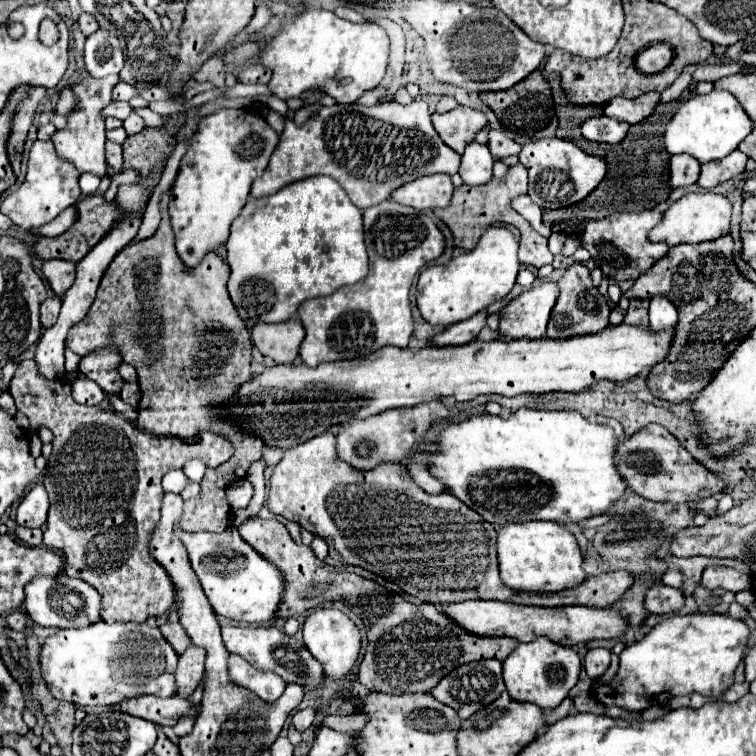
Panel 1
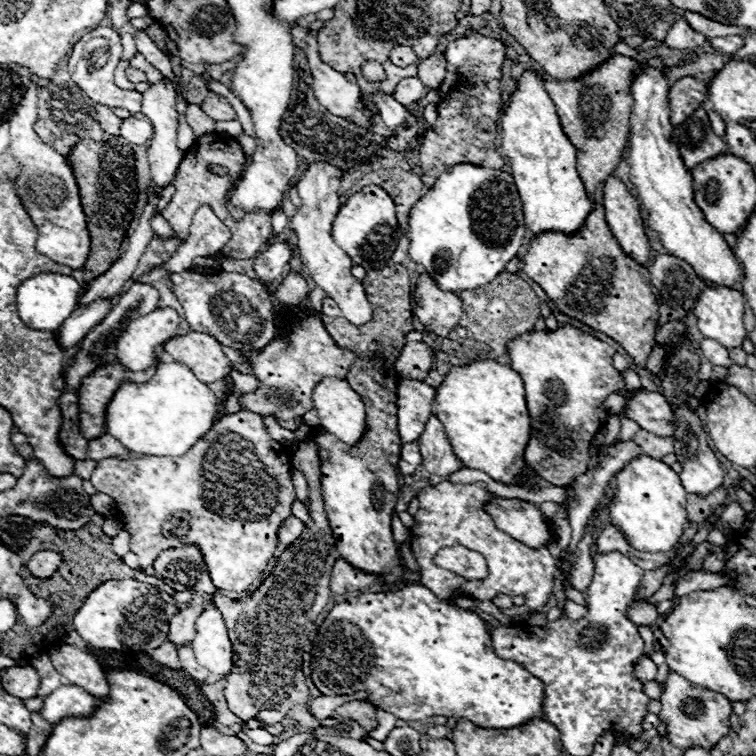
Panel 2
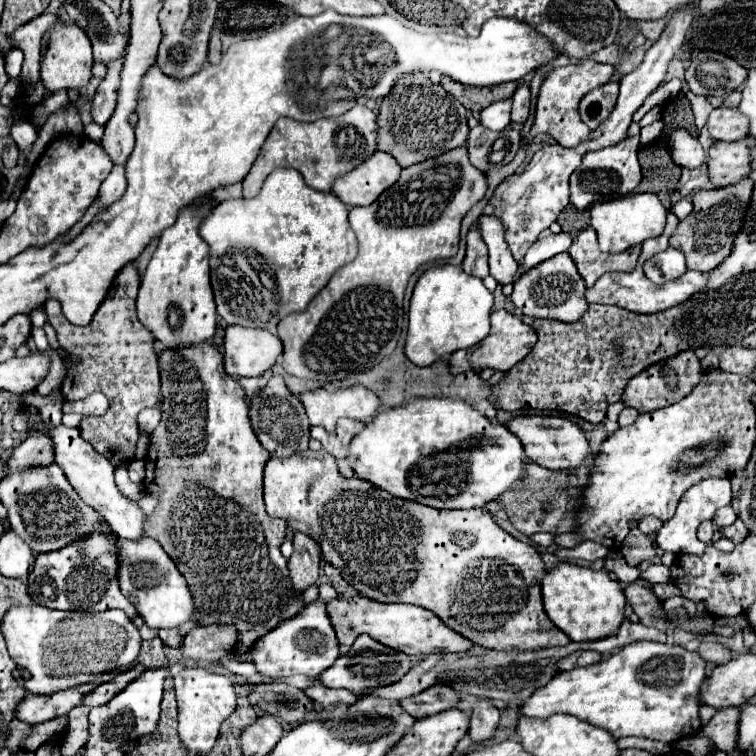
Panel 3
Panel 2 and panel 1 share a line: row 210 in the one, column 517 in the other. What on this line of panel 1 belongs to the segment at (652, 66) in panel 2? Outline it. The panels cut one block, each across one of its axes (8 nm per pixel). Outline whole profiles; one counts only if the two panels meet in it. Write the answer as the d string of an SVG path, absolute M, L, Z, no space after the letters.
M536 638L534 642L518 644L516 650L502 662L504 664L504 684L508 694L518 702L532 702L544 712L554 710L570 694L578 682L580 656L568 648L560 646L548 638Z

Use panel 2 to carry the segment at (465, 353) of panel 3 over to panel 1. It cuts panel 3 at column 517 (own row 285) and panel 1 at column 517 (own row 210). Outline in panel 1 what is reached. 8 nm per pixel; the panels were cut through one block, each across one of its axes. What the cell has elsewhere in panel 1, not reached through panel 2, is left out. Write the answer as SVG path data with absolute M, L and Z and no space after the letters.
M540 282L500 310L498 332L504 338L544 338L550 310L558 298L556 282Z

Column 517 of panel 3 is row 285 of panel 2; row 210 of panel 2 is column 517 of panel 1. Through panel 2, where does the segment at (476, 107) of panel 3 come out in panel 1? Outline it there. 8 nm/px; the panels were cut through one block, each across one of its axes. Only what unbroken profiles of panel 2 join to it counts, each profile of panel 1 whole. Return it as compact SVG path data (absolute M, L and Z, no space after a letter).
M536 70L532 72L528 78L524 78L520 84L516 84L510 90L500 90L500 92L482 92L480 100L492 108L492 112L496 114L496 118L500 120L500 124L516 134L538 134L554 116L554 102L552 102L552 92L550 92L550 84L544 80L542 72Z

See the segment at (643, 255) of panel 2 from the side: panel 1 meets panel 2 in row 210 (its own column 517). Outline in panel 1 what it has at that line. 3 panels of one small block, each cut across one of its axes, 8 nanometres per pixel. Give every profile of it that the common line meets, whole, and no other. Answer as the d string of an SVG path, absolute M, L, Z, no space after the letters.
M464 600L456 604L444 604L440 610L460 624L474 636L508 636L518 642L532 642L538 636L546 636L562 646L576 646L596 638L618 638L626 632L628 624L614 608L586 608L586 606L562 606L562 608L538 608L520 606L510 602L486 602L486 600Z

